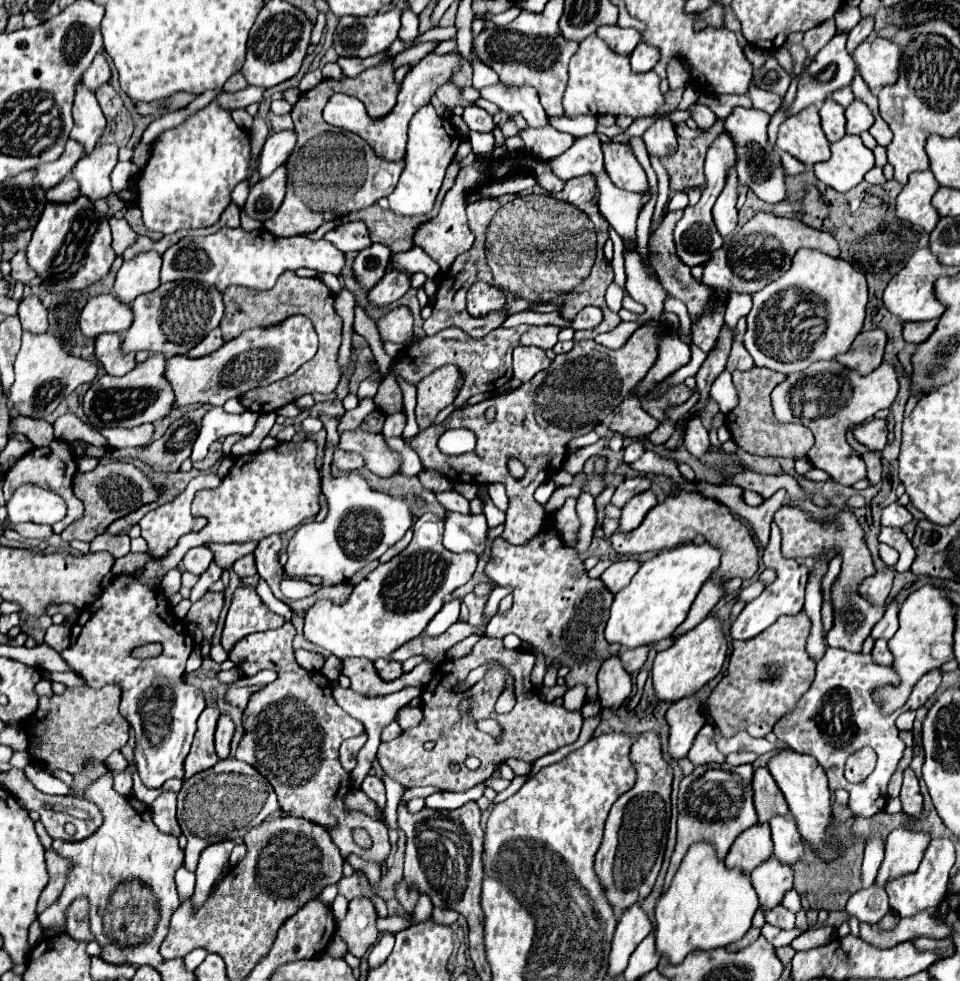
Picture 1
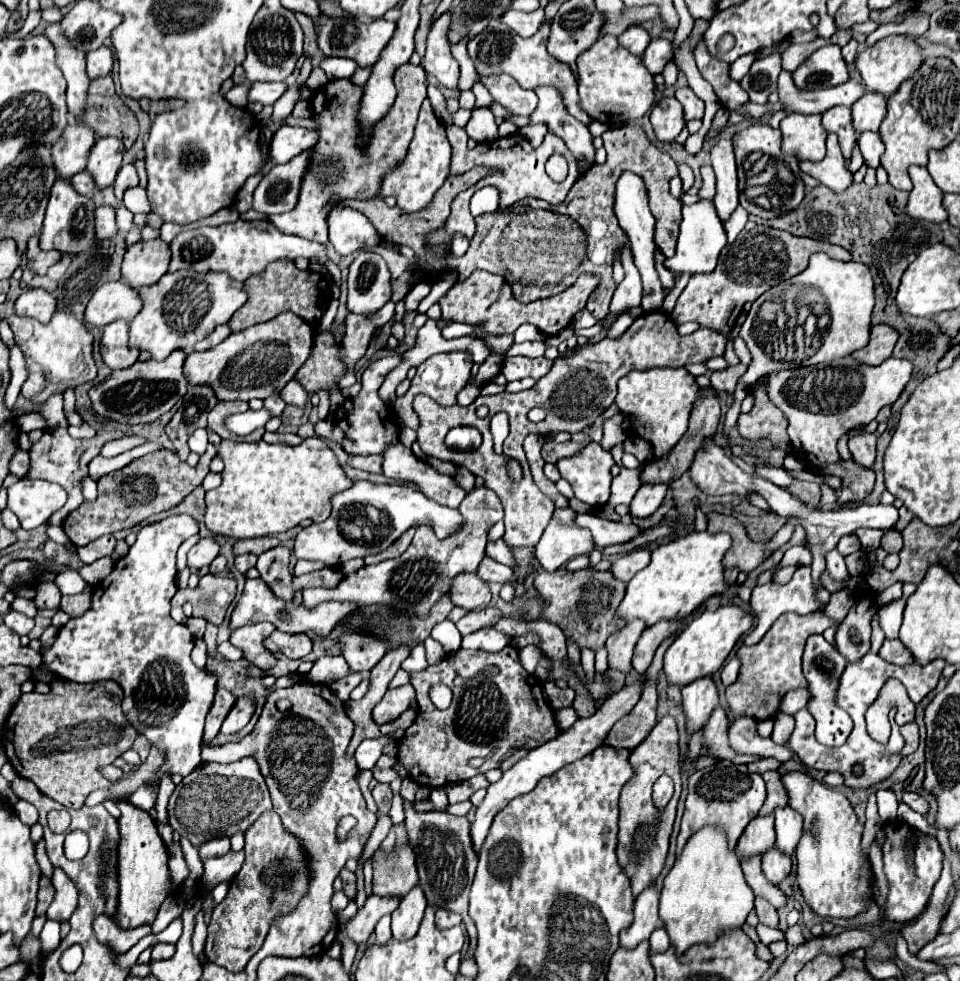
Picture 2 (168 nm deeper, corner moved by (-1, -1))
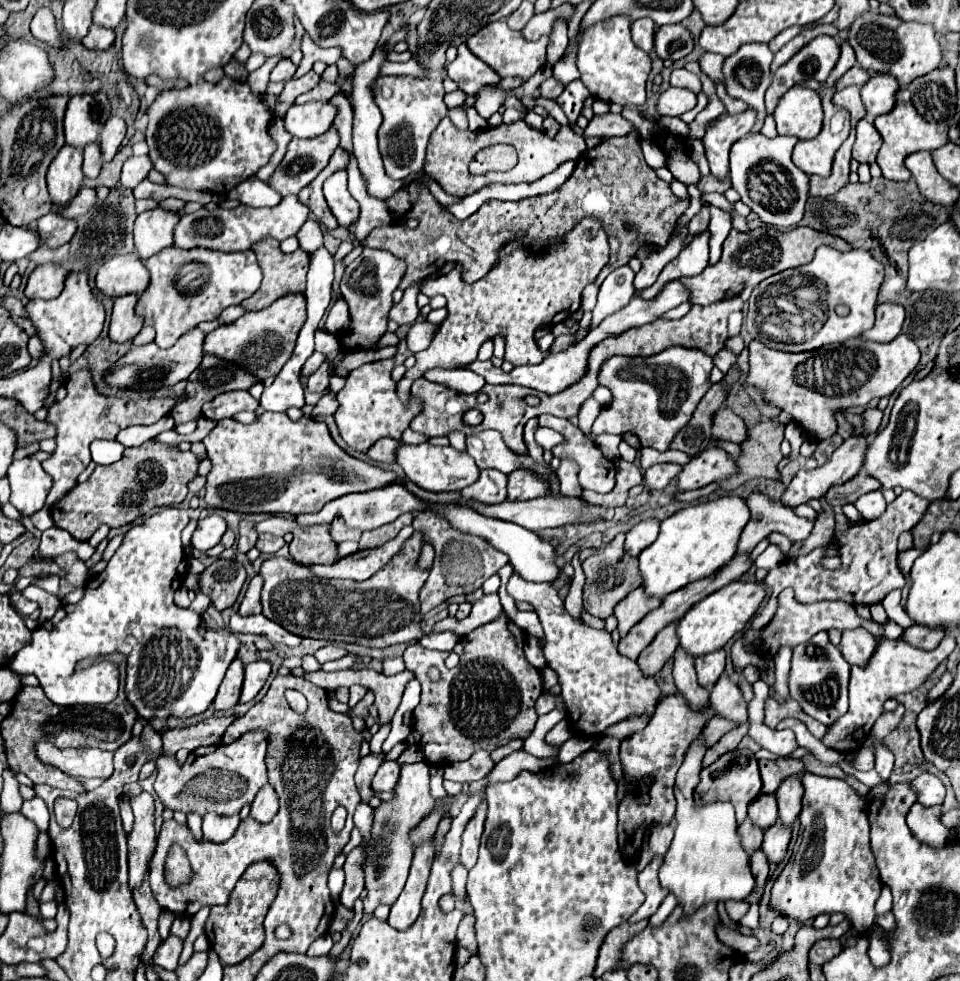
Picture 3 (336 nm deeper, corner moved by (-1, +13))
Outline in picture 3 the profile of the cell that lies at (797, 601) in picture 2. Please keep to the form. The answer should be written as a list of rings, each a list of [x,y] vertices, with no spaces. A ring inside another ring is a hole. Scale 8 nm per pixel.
[[[905,490],[891,504],[887,504],[887,510],[879,518],[835,532],[829,544],[837,546],[837,556],[841,558],[841,566],[837,570],[827,570],[821,566],[821,560],[825,558],[825,550],[829,544],[815,548],[805,556],[785,558],[785,562],[769,570],[765,578],[765,586],[771,588],[771,598],[765,604],[765,608],[753,618],[751,626],[761,630],[773,620],[777,612],[777,598],[785,588],[793,588],[795,600],[803,604],[821,602],[821,600],[843,600],[853,606],[859,606],[859,604],[873,606],[883,602],[883,598],[891,590],[903,590],[905,576],[901,574],[897,564],[897,554],[899,554],[897,540],[903,532],[909,532],[919,524],[927,506],[929,506],[929,500],[925,500],[923,496],[917,496],[915,492]]]

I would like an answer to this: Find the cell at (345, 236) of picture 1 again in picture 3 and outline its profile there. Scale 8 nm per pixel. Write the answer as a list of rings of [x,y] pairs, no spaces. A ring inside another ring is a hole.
[[[337,170],[331,178],[323,184],[325,200],[333,212],[333,216],[339,220],[343,228],[353,224],[359,218],[359,204],[347,190],[347,172]]]

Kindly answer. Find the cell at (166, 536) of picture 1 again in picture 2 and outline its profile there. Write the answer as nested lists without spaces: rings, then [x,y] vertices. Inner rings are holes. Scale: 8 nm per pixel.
[[[189,514],[145,524],[129,554],[117,560],[109,578],[95,586],[91,608],[83,616],[71,618],[57,632],[53,654],[43,654],[41,664],[63,680],[121,682],[125,692],[123,714],[163,754],[163,766],[155,772],[155,778],[141,784],[129,798],[131,804],[147,812],[155,806],[155,790],[165,774],[187,776],[201,764],[203,722],[215,696],[215,676],[199,670],[189,658],[193,634],[169,616],[169,600],[177,592],[177,548],[197,532],[199,522]]]

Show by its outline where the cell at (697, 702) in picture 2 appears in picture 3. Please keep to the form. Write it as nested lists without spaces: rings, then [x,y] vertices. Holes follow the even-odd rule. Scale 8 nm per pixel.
[[[717,650],[717,652],[695,658],[697,678],[699,678],[699,684],[703,688],[709,688],[719,680],[719,676],[725,670],[725,656],[727,656],[725,650]]]

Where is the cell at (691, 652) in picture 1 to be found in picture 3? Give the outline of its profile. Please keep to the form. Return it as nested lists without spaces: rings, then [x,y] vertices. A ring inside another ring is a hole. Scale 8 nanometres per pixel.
[[[735,580],[733,584],[727,584],[725,588],[709,594],[709,598],[697,602],[679,620],[677,634],[681,648],[693,656],[709,654],[723,648],[737,632],[741,632],[749,624],[749,620],[755,616],[757,608],[765,600],[765,594],[767,592],[759,582],[743,582],[743,580]]]

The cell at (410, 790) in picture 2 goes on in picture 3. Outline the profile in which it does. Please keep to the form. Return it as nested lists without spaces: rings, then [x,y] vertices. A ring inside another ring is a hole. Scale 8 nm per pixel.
[[[385,760],[375,778],[373,778],[373,788],[379,792],[392,792],[397,784],[397,778],[399,778],[399,764],[395,760]]]

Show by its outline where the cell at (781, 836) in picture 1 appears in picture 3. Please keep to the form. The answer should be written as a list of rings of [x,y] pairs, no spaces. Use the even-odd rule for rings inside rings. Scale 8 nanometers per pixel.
[[[787,776],[775,792],[779,804],[779,818],[783,824],[793,824],[801,812],[801,798],[803,798],[803,784],[801,776]]]

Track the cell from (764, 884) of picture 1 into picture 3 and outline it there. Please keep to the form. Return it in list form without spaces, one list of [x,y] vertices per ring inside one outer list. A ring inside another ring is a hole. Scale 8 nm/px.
[[[777,820],[771,828],[765,830],[763,836],[763,852],[767,854],[771,864],[777,864],[783,860],[783,856],[787,854],[787,846],[791,840],[791,828],[781,824],[781,820]]]

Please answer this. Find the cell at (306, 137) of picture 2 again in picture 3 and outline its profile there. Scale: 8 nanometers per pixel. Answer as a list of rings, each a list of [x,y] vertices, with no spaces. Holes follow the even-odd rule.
[[[319,100],[319,102],[305,102],[301,106],[295,104],[293,108],[289,108],[289,112],[285,116],[285,128],[297,138],[315,138],[315,136],[325,134],[331,128],[335,114],[337,114],[337,106],[333,106],[331,102],[323,102],[323,100]]]

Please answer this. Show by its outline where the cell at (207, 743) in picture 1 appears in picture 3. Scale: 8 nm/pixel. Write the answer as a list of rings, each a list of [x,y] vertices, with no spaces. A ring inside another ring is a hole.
[[[235,658],[221,682],[221,688],[217,692],[217,698],[213,700],[215,710],[229,710],[239,702],[241,696],[241,684],[243,684],[243,672],[245,666],[239,658]]]

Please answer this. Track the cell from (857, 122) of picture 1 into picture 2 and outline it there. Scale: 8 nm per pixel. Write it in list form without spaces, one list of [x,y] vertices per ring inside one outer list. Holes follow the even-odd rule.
[[[863,94],[853,106],[851,106],[851,110],[853,110],[853,128],[857,130],[857,134],[863,134],[863,132],[867,132],[867,130],[871,130],[871,132],[877,132],[879,130],[879,126],[881,126],[881,122],[883,122],[883,118],[885,118],[885,98],[881,96],[881,94]]]

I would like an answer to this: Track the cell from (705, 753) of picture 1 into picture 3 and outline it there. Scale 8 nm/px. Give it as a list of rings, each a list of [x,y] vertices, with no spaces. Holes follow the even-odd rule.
[[[727,672],[721,674],[721,678],[711,688],[711,706],[715,714],[735,722],[743,724],[747,720],[747,702],[743,700],[743,694],[739,686],[729,678]]]

